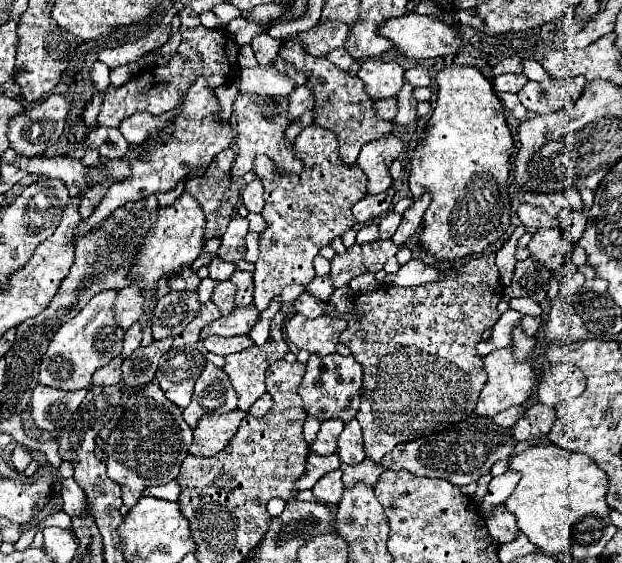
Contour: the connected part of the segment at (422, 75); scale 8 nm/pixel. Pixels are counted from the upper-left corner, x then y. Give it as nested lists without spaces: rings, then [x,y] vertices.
[[[425,66],[409,68],[409,70],[405,72],[405,80],[407,80],[413,88],[417,88],[417,86],[429,86],[429,82],[431,82],[431,78],[429,78],[429,70],[427,70]]]

